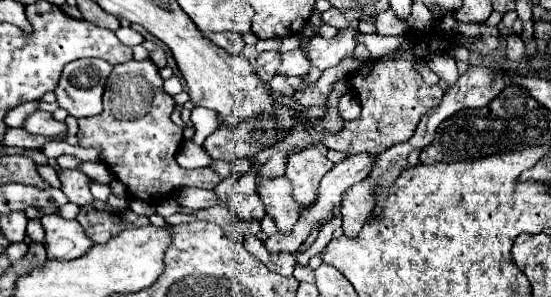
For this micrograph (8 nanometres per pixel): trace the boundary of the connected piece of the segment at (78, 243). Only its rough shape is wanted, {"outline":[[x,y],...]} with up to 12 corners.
{"outline":[[42,217],[48,259],[70,261],[92,247],[76,219]]}

